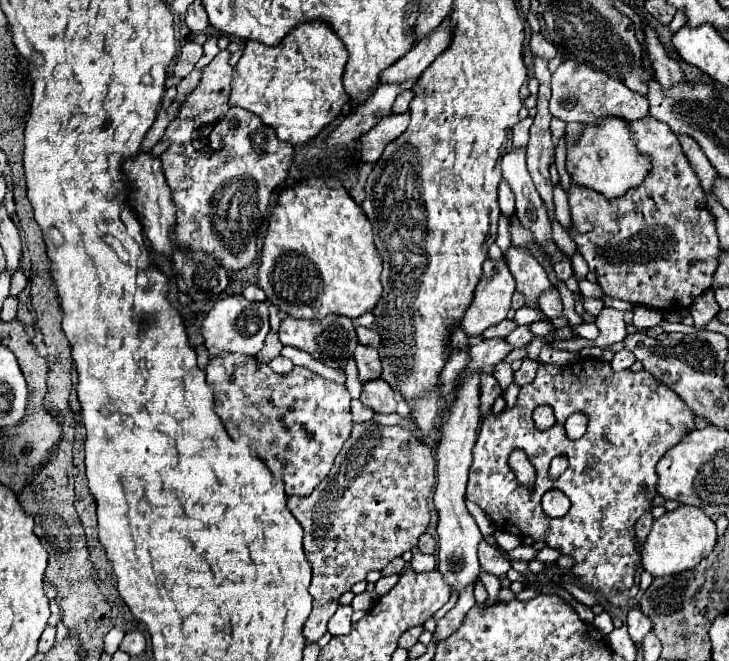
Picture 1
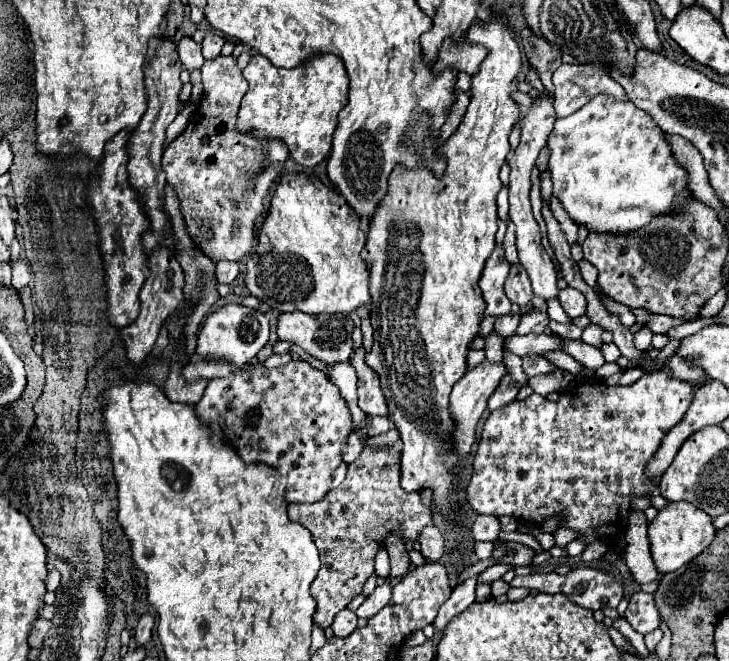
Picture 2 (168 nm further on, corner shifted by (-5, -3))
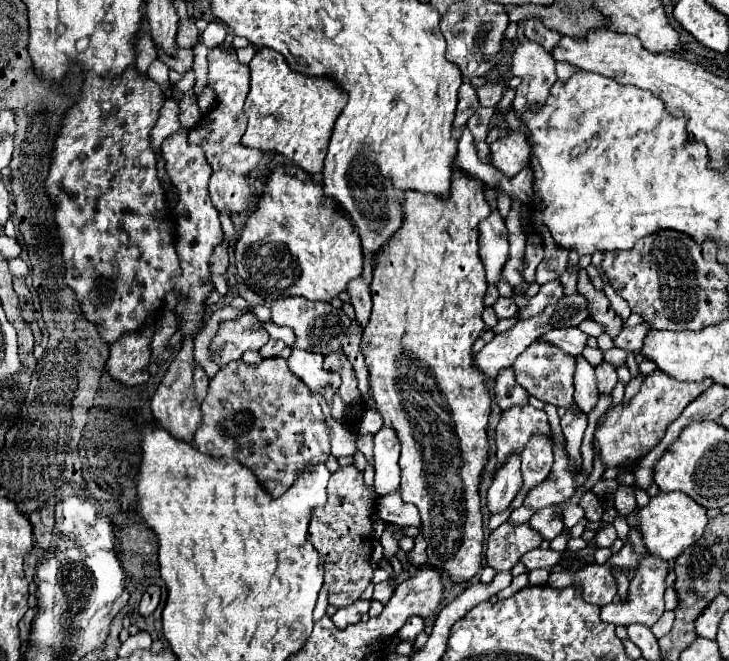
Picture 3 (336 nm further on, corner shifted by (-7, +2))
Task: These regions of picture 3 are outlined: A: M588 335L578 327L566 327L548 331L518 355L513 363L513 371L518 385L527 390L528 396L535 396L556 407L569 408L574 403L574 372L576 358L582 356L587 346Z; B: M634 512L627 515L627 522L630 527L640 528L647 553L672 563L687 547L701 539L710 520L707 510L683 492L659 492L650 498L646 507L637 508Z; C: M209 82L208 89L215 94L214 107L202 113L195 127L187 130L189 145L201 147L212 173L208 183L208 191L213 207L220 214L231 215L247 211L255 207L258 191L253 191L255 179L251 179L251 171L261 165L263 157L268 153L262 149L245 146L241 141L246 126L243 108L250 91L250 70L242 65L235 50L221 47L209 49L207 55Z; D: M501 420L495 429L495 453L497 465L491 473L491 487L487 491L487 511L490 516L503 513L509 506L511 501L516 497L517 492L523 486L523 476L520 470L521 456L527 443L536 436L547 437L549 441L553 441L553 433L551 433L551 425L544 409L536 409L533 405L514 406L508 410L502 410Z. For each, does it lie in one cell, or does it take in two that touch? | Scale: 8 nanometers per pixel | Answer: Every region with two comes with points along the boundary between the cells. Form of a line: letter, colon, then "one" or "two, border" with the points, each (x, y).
A: two, border (541, 339), (557, 346), (575, 358)
B: one
C: one
D: two, border (518, 456), (515, 453), (511, 455), (496, 473), (494, 480)

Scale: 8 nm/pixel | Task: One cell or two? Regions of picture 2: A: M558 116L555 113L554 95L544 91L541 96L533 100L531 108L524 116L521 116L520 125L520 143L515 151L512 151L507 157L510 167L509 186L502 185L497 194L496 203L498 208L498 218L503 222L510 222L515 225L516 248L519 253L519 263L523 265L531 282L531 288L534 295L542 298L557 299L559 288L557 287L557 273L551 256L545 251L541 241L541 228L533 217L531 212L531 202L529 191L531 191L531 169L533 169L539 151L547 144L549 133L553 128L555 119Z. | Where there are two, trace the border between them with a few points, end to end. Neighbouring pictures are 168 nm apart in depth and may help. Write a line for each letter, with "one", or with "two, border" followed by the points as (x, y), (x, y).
A: two, border (508, 187), (507, 214), (510, 221)

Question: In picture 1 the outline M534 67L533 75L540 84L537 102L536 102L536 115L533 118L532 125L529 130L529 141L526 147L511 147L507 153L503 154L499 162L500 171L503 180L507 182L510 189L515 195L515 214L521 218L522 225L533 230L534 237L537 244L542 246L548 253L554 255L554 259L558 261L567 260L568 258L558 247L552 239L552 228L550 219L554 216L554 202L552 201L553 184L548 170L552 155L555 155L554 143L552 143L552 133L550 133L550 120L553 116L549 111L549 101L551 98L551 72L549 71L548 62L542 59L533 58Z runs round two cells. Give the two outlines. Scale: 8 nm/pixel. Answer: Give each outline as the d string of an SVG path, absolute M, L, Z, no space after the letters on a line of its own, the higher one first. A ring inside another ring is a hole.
M533 58L534 67L533 67L533 75L534 78L538 80L540 84L538 95L537 95L537 102L536 102L536 115L533 118L532 125L530 126L529 130L529 141L526 145L526 157L527 157L527 169L532 177L532 182L538 191L538 194L542 197L542 201L544 201L544 206L547 209L548 216L554 216L554 202L552 201L552 193L553 193L553 184L551 181L551 176L548 170L550 169L550 163L552 159L552 155L555 155L555 147L554 143L552 143L552 133L550 133L550 120L552 120L553 116L549 111L549 101L551 98L551 72L549 71L548 62L543 61L542 59Z
M511 147L507 150L507 153L503 154L499 162L500 171L502 173L503 180L507 182L510 189L515 195L515 214L518 214L518 218L521 218L522 225L533 230L534 237L537 240L537 244L542 246L548 253L554 255L554 259L558 261L567 260L568 258L558 247L552 239L552 228L548 212L544 206L542 197L538 194L536 186L532 182L532 177L527 169L527 157L526 148L524 147Z

